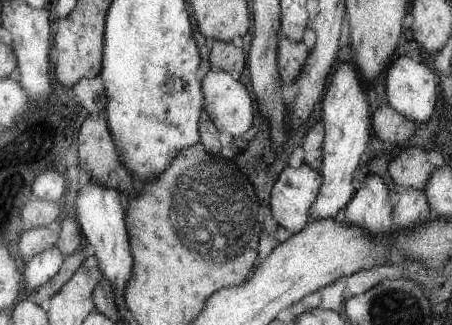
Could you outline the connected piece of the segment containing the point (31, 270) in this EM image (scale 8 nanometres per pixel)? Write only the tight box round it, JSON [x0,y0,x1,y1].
[24,246,64,288]

